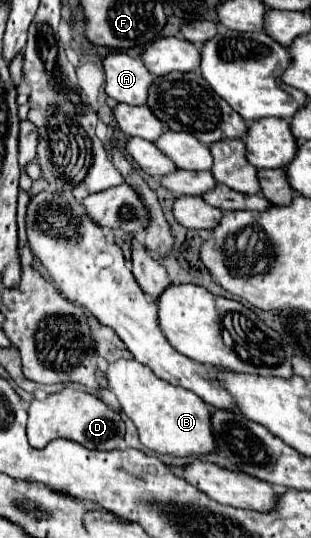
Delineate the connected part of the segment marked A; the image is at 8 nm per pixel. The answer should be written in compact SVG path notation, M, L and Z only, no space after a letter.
M115 51L101 59L105 71L105 93L113 101L129 105L145 105L147 89L153 83L153 75L147 71L141 59L133 59L127 53Z

